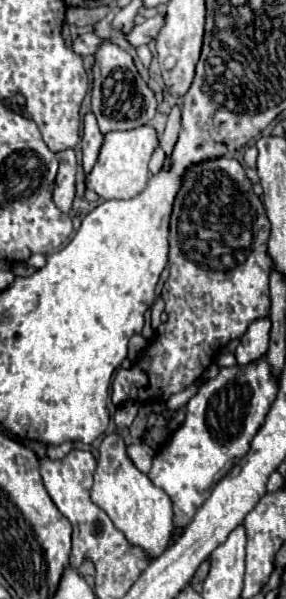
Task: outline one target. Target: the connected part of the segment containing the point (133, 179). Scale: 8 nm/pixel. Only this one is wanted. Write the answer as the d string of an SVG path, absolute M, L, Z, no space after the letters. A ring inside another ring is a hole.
M137 127L131 131L109 131L99 151L99 159L95 167L87 173L85 185L95 191L101 199L131 199L139 195L149 179L147 163L159 145L153 127Z

